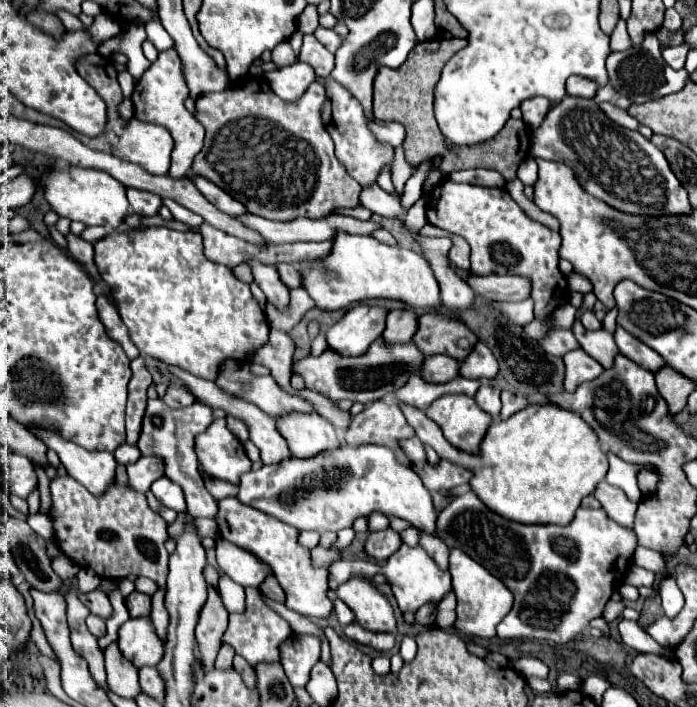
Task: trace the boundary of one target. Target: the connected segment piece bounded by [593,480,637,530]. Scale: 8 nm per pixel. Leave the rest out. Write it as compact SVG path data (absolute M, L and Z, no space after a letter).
M601 480L593 492L593 496L601 502L603 510L613 518L619 526L631 530L635 522L635 512L637 512L637 502L631 502L623 490L607 484Z

